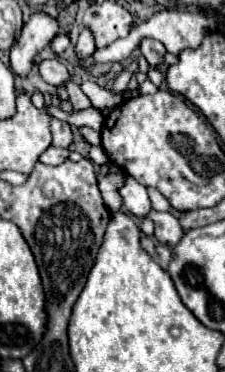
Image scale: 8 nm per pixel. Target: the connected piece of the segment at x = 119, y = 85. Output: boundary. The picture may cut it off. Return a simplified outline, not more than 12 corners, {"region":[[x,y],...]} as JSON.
{"region":[[136,61],[126,67],[114,81],[112,93],[122,95],[130,75],[138,69]]}

